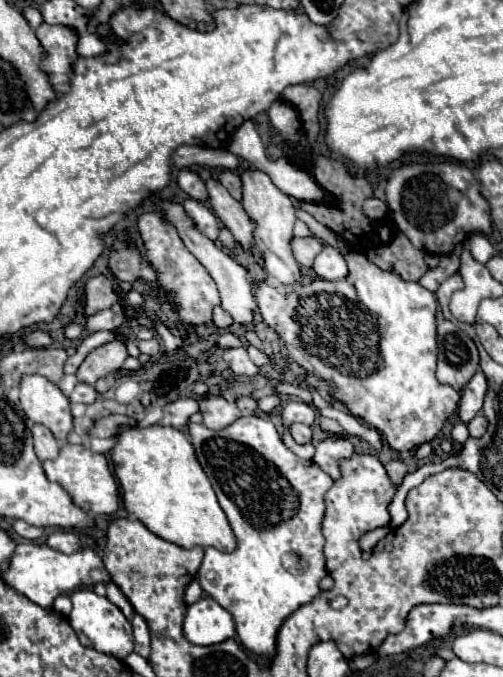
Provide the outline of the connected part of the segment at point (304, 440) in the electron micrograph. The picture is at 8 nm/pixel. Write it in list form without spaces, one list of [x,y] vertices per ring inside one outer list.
[[[294,424],[290,426],[290,434],[296,440],[296,444],[308,444],[312,440],[312,430],[310,426],[302,426],[302,424]]]

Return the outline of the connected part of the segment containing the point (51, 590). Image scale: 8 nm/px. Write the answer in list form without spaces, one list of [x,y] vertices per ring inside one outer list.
[[[18,544],[16,554],[12,554],[10,568],[8,568],[8,572],[2,574],[2,578],[8,586],[18,590],[20,594],[26,594],[26,598],[30,598],[34,604],[38,604],[42,608],[52,608],[52,602],[56,596],[60,596],[64,592],[72,592],[80,584],[94,586],[100,582],[102,584],[112,582],[108,570],[102,564],[102,558],[96,552],[96,544],[86,546],[84,550],[74,552],[70,556],[50,548],[46,544]]]

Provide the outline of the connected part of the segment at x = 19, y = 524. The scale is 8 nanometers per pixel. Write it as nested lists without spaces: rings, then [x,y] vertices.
[[[16,520],[16,522],[14,522],[14,530],[16,530],[22,538],[26,538],[26,540],[38,540],[38,538],[44,534],[44,528],[32,526],[32,524],[24,522],[24,520]]]

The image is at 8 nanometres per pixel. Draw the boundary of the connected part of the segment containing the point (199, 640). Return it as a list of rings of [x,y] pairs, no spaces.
[[[200,598],[188,606],[184,616],[184,636],[196,646],[220,644],[236,632],[234,618],[212,598]]]

